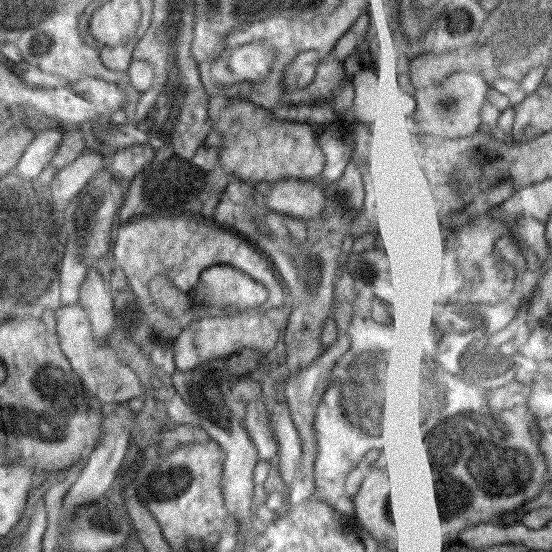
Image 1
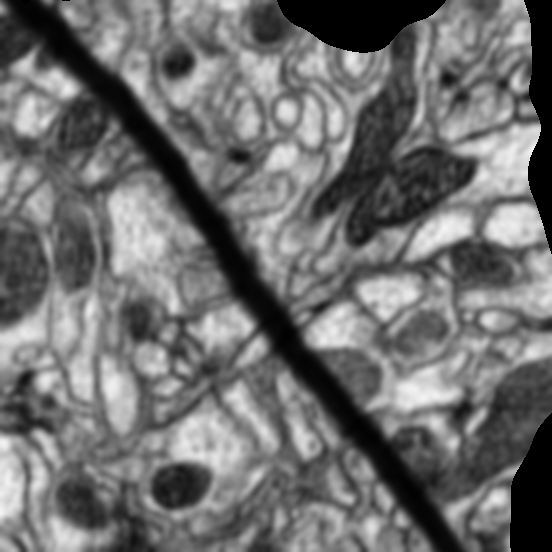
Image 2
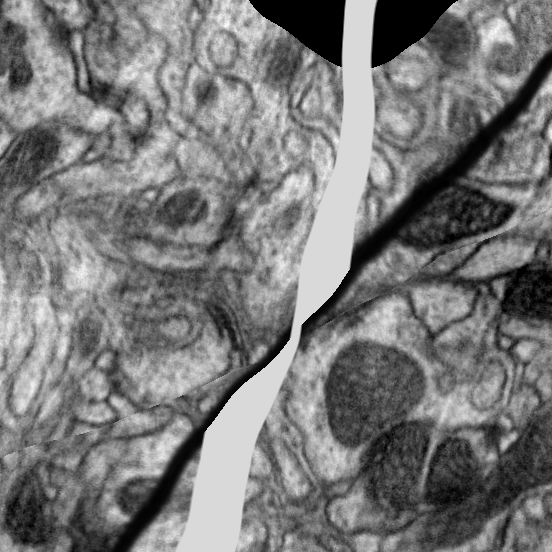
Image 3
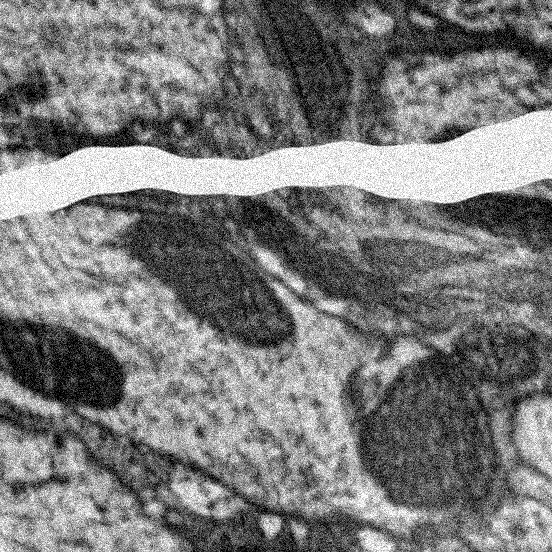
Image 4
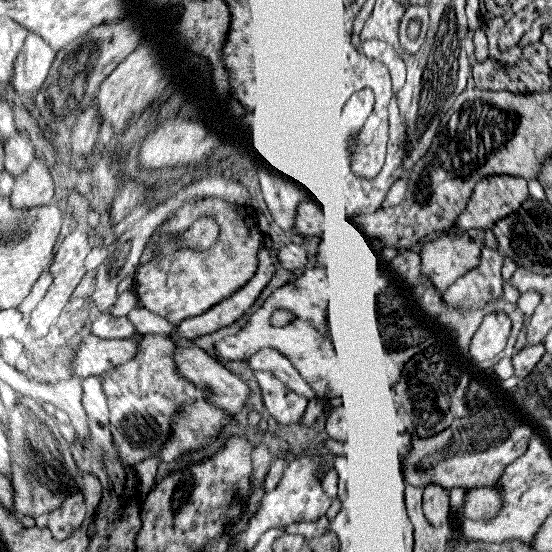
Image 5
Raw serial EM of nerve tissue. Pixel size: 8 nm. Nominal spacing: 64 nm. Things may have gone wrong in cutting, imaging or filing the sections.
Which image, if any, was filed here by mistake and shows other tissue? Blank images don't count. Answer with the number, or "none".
4

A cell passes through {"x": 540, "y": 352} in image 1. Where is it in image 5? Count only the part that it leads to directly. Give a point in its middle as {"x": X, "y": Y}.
{"x": 387, "y": 321}

